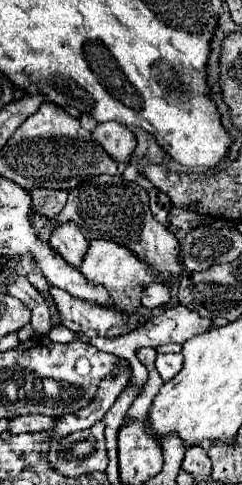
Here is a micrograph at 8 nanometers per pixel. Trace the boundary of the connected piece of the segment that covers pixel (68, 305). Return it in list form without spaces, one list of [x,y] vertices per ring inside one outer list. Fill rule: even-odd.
[[[50,286],[50,294],[56,302],[60,322],[72,332],[82,334],[86,338],[96,338],[96,336],[114,338],[146,322],[144,316],[140,314],[130,314],[128,318],[122,318],[122,314],[114,312],[112,308],[102,308],[98,304],[74,298],[68,292],[54,286]]]

